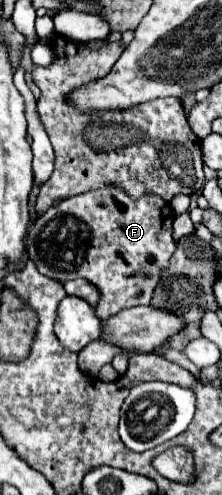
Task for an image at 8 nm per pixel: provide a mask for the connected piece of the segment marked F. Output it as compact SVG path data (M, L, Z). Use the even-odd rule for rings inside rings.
M107 185L103 189L67 197L61 203L47 209L35 221L35 225L29 227L29 233L25 237L27 253L35 261L37 269L47 277L59 281L87 277L87 281L97 285L101 291L101 301L99 305L95 305L95 313L101 319L119 313L121 309L127 307L149 305L153 289L157 287L157 281L161 277L161 269L165 267L165 261L169 261L169 257L175 251L175 239L171 229L173 217L175 213L169 207L169 203L153 193L145 193L135 199L123 187Z

